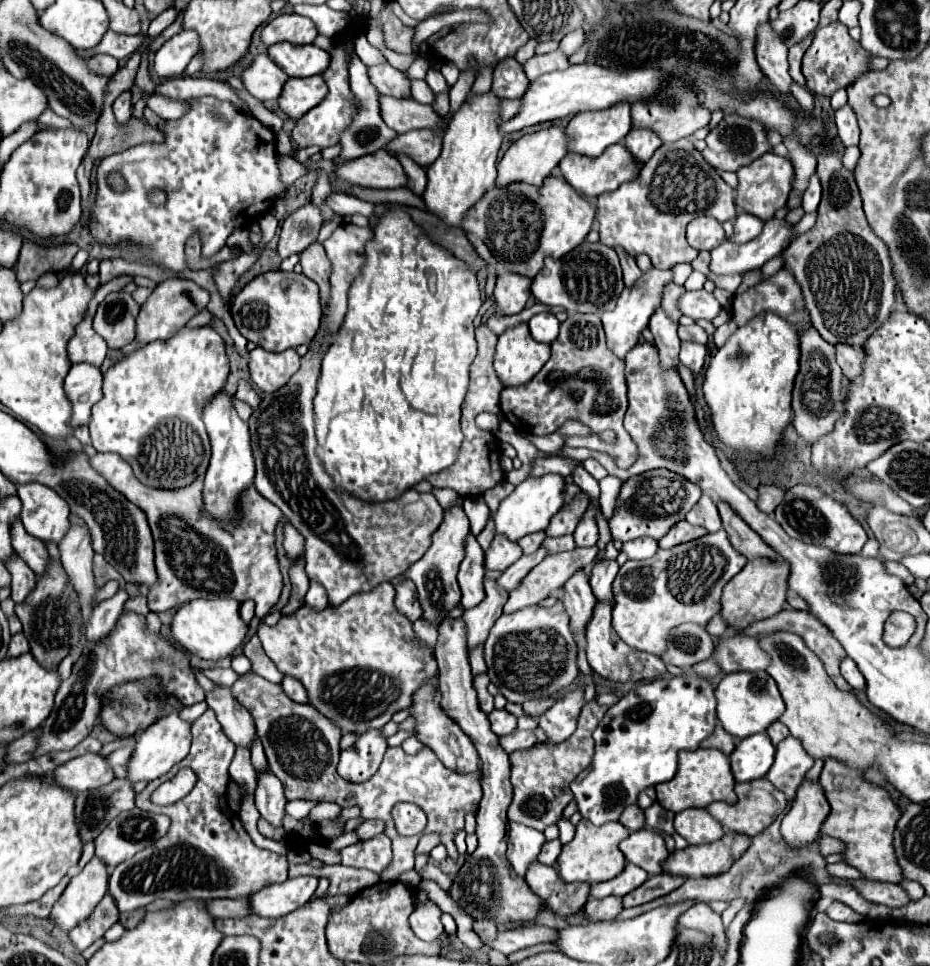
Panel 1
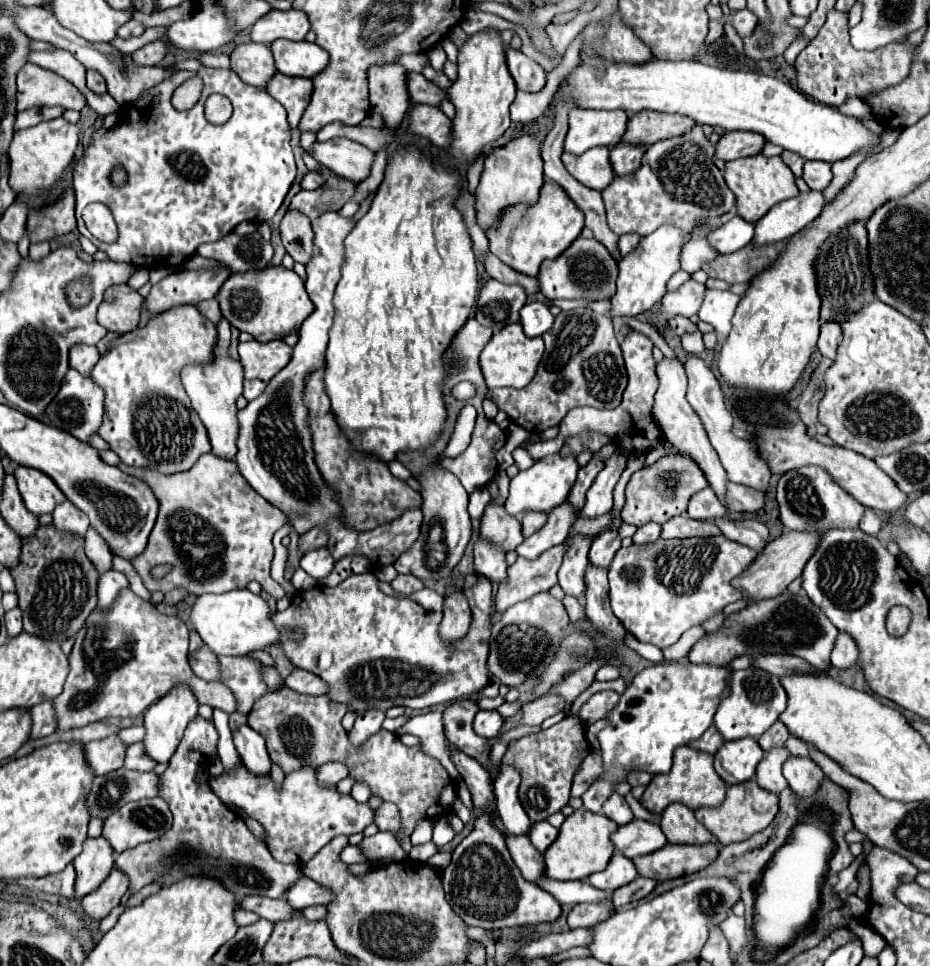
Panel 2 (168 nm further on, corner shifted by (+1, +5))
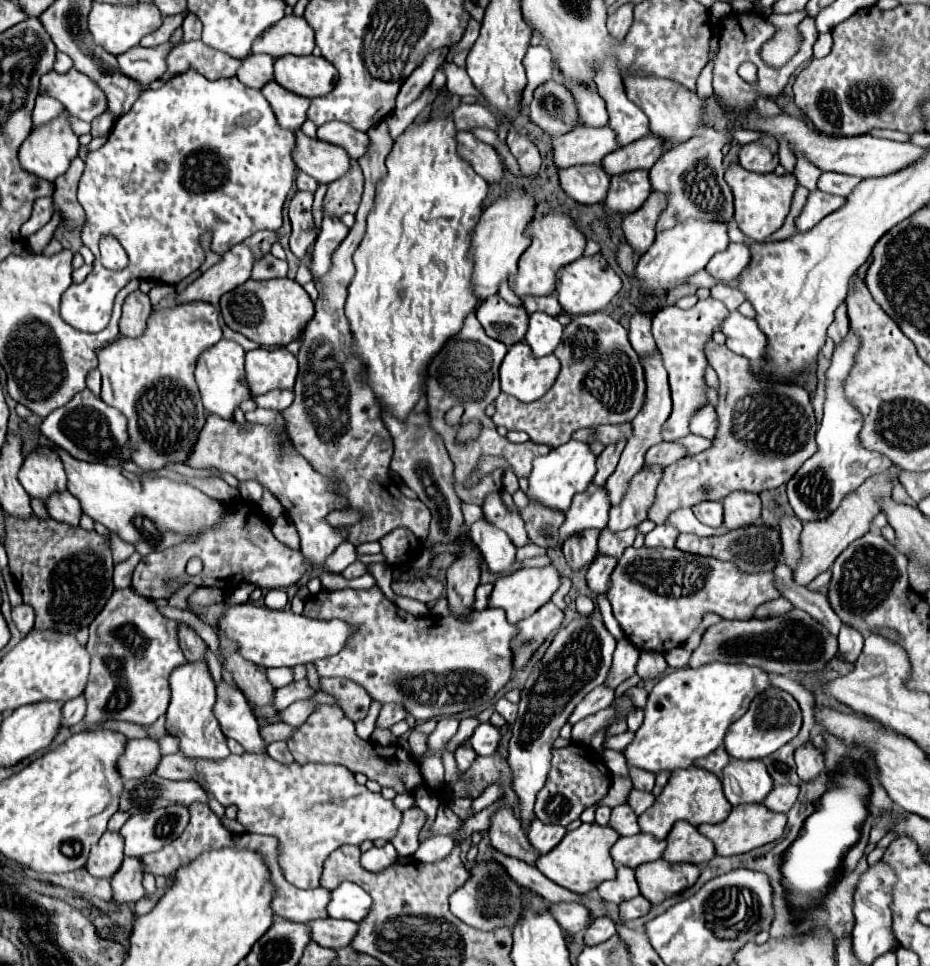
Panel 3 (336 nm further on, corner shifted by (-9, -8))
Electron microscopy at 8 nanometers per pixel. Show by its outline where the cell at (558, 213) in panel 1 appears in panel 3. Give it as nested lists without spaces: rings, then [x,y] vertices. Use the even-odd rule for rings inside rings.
[[[546,214],[544,218],[532,220],[526,228],[526,234],[532,238],[532,242],[520,256],[516,278],[510,278],[508,286],[510,290],[514,290],[516,296],[548,296],[554,292],[556,272],[562,266],[574,262],[578,256],[582,256],[586,238],[576,228],[574,220],[564,214]]]

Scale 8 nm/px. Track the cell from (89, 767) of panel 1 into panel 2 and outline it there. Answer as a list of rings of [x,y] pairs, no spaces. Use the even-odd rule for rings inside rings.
[[[110,735],[106,739],[86,743],[84,757],[86,757],[86,763],[92,765],[90,769],[94,771],[94,775],[108,775],[110,771],[116,771],[122,767],[124,749],[126,745],[116,735]]]

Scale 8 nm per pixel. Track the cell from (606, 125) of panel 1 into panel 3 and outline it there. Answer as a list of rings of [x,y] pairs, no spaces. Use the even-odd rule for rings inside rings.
[[[582,126],[568,134],[552,138],[552,154],[556,168],[568,168],[576,164],[600,164],[602,156],[610,154],[616,148],[616,138],[608,126]]]

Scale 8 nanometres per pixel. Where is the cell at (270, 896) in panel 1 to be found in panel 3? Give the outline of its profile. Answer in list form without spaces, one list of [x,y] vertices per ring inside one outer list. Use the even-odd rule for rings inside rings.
[[[342,882],[336,890],[332,890],[332,900],[328,906],[330,918],[342,918],[352,922],[362,922],[372,908],[372,898],[362,886],[354,882]]]

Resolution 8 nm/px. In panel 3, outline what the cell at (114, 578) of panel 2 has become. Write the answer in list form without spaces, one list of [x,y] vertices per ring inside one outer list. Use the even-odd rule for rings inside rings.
[[[134,552],[128,560],[116,564],[116,568],[114,568],[114,586],[116,586],[116,588],[126,588],[126,586],[130,586],[132,572],[134,572],[134,568],[138,566],[140,558],[142,558],[142,556],[140,556],[138,552]]]

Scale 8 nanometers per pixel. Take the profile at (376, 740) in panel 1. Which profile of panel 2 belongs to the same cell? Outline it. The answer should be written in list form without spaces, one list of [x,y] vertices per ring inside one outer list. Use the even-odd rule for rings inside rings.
[[[378,709],[358,715],[352,731],[348,733],[348,739],[354,745],[354,749],[360,749],[372,735],[376,735],[382,729],[382,721],[384,721],[384,711]]]

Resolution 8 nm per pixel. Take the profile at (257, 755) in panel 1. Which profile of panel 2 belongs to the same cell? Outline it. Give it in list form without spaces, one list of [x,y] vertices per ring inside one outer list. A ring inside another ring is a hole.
[[[220,657],[222,665],[222,683],[228,685],[236,697],[238,713],[248,715],[256,697],[266,691],[262,679],[262,663],[248,657]]]

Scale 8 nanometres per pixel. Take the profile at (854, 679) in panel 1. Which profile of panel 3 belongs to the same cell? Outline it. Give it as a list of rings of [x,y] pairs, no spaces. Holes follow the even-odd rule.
[[[842,624],[840,634],[838,634],[838,644],[840,644],[840,654],[844,656],[844,660],[854,664],[862,652],[864,636],[858,630],[854,630],[852,626]]]

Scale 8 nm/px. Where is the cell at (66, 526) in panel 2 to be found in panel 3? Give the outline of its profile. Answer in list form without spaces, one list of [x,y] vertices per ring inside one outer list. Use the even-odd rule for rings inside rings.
[[[68,490],[64,492],[54,492],[50,494],[50,498],[46,500],[46,510],[48,514],[54,518],[54,520],[60,520],[60,522],[66,522],[66,524],[72,524],[72,526],[78,526],[80,522],[80,514],[82,514],[82,508],[80,508],[80,502],[78,498],[74,498]]]

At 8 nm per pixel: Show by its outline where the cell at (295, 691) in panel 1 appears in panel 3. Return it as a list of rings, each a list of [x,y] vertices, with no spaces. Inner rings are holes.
[[[322,678],[322,690],[338,700],[338,706],[352,722],[366,718],[372,698],[360,684],[344,678]]]

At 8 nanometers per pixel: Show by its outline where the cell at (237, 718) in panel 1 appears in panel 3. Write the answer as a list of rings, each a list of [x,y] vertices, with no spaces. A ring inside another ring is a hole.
[[[178,622],[178,642],[180,642],[180,648],[186,656],[186,660],[190,662],[196,662],[196,660],[206,660],[204,658],[204,640],[184,622]]]

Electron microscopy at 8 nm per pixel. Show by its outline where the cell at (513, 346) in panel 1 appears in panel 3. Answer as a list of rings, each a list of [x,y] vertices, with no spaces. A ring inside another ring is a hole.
[[[526,342],[514,344],[500,366],[502,392],[518,398],[520,402],[534,402],[542,398],[560,372],[560,362],[554,354],[546,358],[532,358]]]

